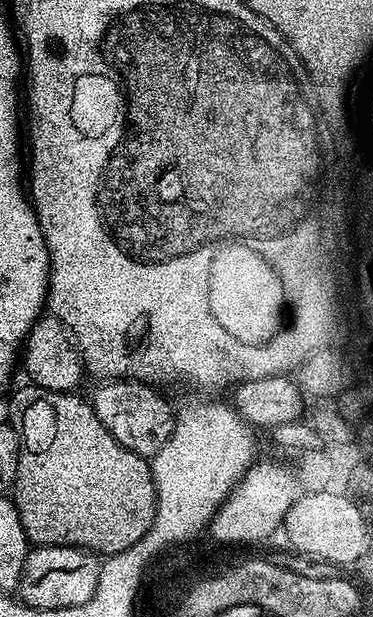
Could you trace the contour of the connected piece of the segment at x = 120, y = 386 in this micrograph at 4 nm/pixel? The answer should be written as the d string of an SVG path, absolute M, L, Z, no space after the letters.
M109 380L99 384L100 386L90 397L90 402L95 410L95 415L111 433L115 440L124 448L130 449L135 455L150 459L162 447L162 443L172 429L172 409L170 401L161 396L156 405L152 405L152 411L162 407L162 421L154 421L156 415L152 415L152 427L144 427L144 405L146 399L156 399L160 393L149 384L135 380Z

